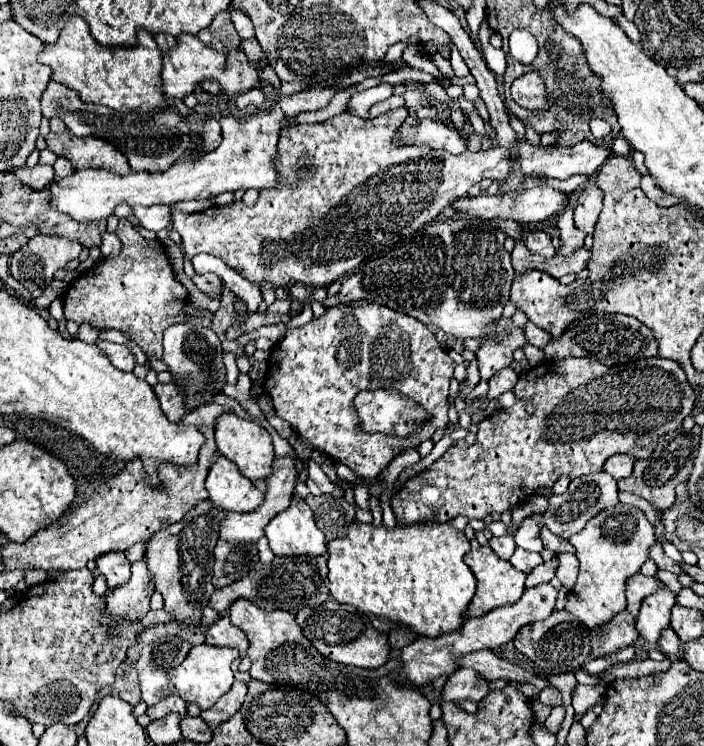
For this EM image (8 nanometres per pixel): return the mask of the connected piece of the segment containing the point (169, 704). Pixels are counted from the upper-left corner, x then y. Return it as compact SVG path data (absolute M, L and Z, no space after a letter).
M171 694L167 696L165 700L161 700L159 704L147 708L147 716L151 720L157 720L157 718L163 718L167 716L169 712L177 712L177 714L187 714L187 704L181 700L179 694Z

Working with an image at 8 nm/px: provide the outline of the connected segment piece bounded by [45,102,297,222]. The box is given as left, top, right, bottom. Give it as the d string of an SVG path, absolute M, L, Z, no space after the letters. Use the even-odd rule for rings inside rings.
M273 102L273 106L263 112L263 114L255 114L249 116L243 124L243 120L237 120L233 116L225 116L221 118L221 128L223 128L223 140L219 144L217 150L209 152L209 154L199 154L195 158L183 156L181 160L177 160L169 170L165 172L129 172L125 176L113 174L111 170L105 168L83 168L83 170L75 170L71 176L67 178L55 178L53 182L49 182L45 186L45 190L49 192L49 204L51 208L79 220L79 222L99 222L99 220L107 220L109 216L113 216L113 210L117 208L117 204L125 202L129 206L153 206L153 204L167 204L173 206L175 202L181 200L207 200L207 198L217 198L223 192L237 192L237 190L249 190L249 188L277 188L283 184L283 176L281 172L277 172L275 164L277 164L277 142L279 142L279 132L283 128L283 120L295 120L297 116L287 116L277 102Z

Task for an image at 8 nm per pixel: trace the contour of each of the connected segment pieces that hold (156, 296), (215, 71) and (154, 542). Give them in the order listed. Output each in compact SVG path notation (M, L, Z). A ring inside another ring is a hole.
M127 218L119 220L117 236L123 244L123 250L119 252L117 258L105 258L95 266L95 270L89 270L75 278L65 296L63 296L63 310L65 310L65 320L73 320L79 326L83 322L91 324L95 330L107 330L107 328L117 328L117 330L129 330L135 332L133 338L141 346L141 350L147 354L147 360L157 360L163 356L161 348L161 336L163 330L171 324L177 322L197 322L211 326L217 334L223 334L233 318L239 314L233 308L235 296L225 290L221 298L221 308L215 312L213 322L207 322L203 318L187 316L183 312L183 306L173 306L173 300L187 300L187 290L185 286L173 276L169 256L165 248L157 240L147 240L143 238Z
M181 34L177 40L177 48L173 48L169 54L163 54L163 72L161 72L163 92L169 100L173 100L173 98L183 100L185 96L193 94L195 88L203 84L203 80L215 80L221 86L221 94L239 96L263 82L261 74L263 74L265 66L267 66L265 58L259 60L257 64L253 64L241 48L233 48L231 52L225 54L225 52L217 52L217 50L209 48L197 36Z
M203 500L195 504L181 522L165 526L149 538L147 562L149 570L155 576L155 588L165 600L165 610L173 612L179 624L197 624L197 620L201 618L201 608L207 606L209 596L215 590L215 586L211 584L213 550L219 540L219 528L225 520L225 514L227 512L211 500Z

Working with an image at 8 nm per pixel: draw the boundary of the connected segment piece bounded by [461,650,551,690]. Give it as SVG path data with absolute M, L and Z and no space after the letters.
M481 650L465 656L461 660L461 666L477 670L487 680L505 680L509 684L533 684L537 690L545 690L547 686L551 686L547 678L541 678L511 662L505 662L499 656L495 656L491 650Z

